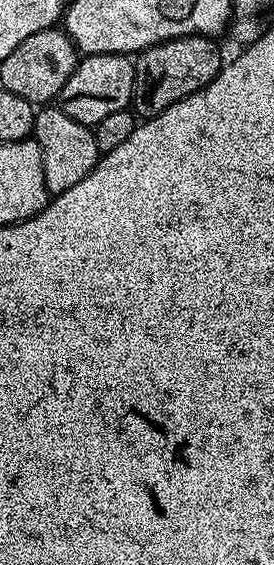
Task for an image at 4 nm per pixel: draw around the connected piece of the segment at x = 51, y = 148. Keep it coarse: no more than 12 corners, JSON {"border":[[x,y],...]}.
{"border":[[57,105],[34,116],[33,141],[51,195],[80,184],[99,160],[91,127]]}

